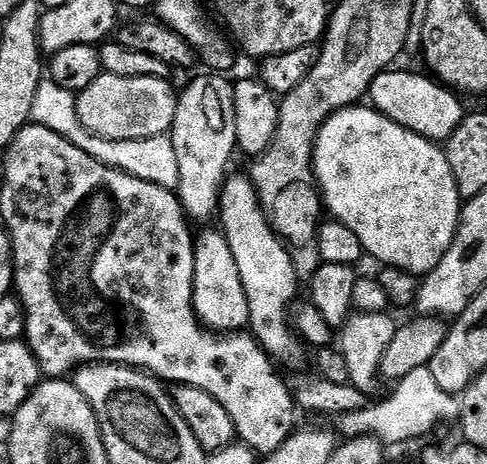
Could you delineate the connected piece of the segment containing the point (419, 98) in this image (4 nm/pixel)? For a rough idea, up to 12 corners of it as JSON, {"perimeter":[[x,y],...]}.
{"perimeter":[[431,75],[374,78],[371,107],[398,126],[447,142],[465,101]]}

